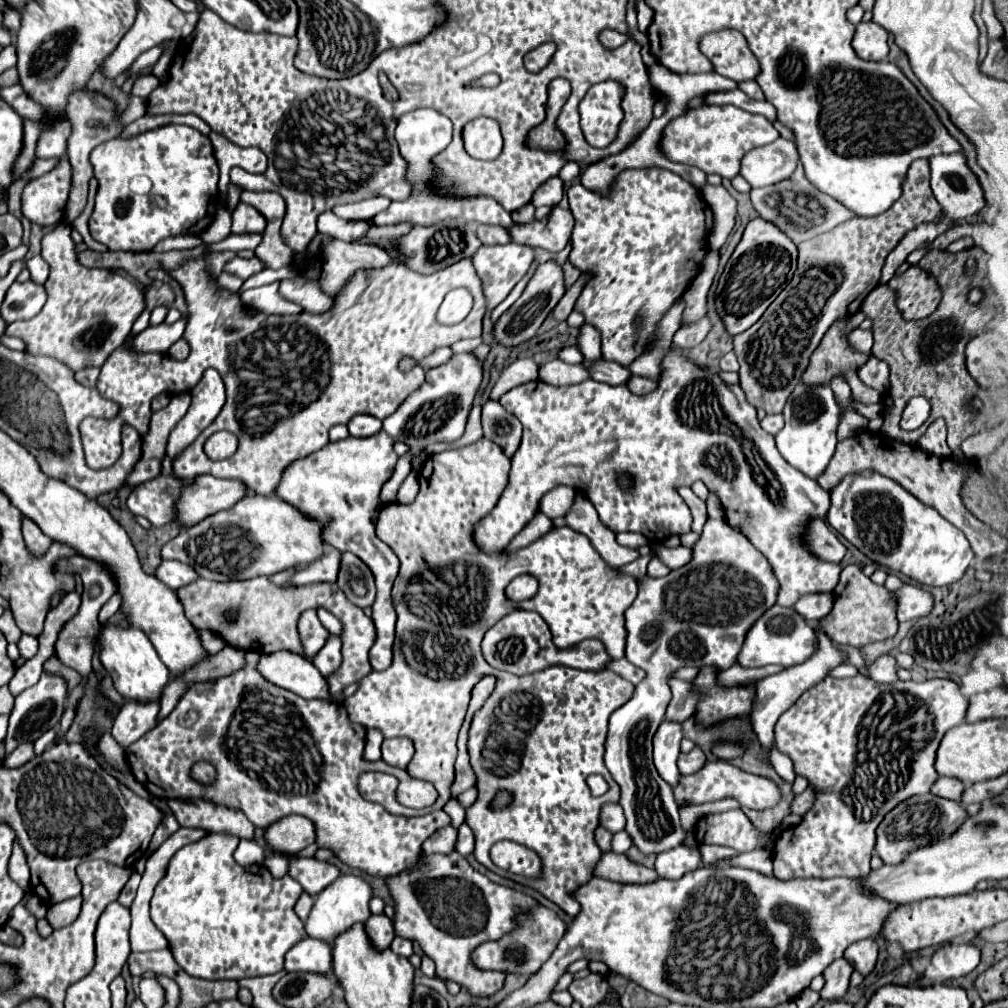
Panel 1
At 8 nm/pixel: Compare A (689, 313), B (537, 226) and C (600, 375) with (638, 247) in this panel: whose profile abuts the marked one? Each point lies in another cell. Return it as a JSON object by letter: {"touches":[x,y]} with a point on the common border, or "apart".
{"A":{"touches":[698,272]},"B":{"touches":[574,222]},"C":{"touches":[614,361]}}

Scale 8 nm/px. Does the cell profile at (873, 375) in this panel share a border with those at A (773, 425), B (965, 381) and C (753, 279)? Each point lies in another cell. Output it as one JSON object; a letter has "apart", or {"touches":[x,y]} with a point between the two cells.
{"A":"apart","B":{"touches":[889,370]},"C":"apart"}

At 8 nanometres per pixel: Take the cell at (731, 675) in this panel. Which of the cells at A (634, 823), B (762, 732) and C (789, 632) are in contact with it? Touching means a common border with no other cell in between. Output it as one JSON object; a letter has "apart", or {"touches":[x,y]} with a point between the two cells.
{"A":{"touches":[728,667]},"B":{"touches":[769,675]},"C":{"touches":[759,666]}}

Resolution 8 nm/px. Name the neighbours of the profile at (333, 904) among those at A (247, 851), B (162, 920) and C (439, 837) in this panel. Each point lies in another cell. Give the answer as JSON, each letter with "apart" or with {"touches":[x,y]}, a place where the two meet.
{"A":"apart","B":{"touches":[304,928]},"C":"apart"}

